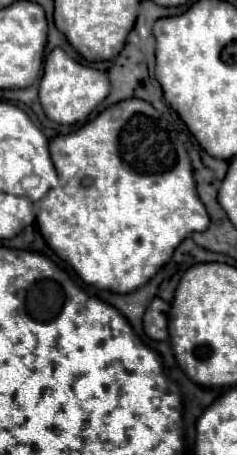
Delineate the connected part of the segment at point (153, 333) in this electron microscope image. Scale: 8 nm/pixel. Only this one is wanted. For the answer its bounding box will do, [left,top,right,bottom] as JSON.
[144,298,170,340]

